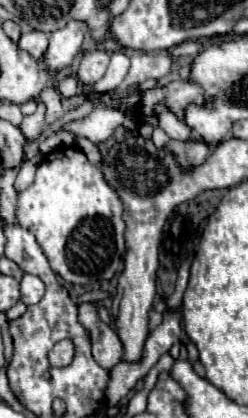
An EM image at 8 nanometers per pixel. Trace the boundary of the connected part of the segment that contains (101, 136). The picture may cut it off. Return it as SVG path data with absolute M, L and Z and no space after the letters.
M102 104L88 116L66 122L62 126L62 130L80 134L80 136L88 138L90 142L100 144L100 142L106 142L114 134L114 130L122 124L122 120L124 120L124 114L120 110L114 110L114 108L108 108Z

